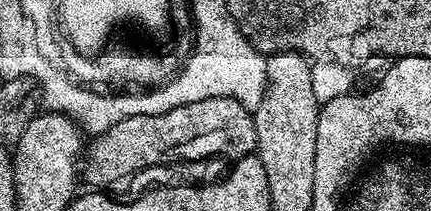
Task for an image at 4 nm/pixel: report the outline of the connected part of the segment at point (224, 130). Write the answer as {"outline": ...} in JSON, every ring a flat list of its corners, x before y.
{"outline":[[231,97,201,99,197,103,185,103,185,107,173,107,173,111,121,119,121,123,92,136,81,161,81,177,91,184,88,186,103,191,108,188,106,185,115,185,142,169,151,169,154,165,165,164,166,161,207,161,210,157,224,157,227,163,234,163,243,157,252,156,256,152,256,143,257,131,252,110,246,109,242,103]]}

